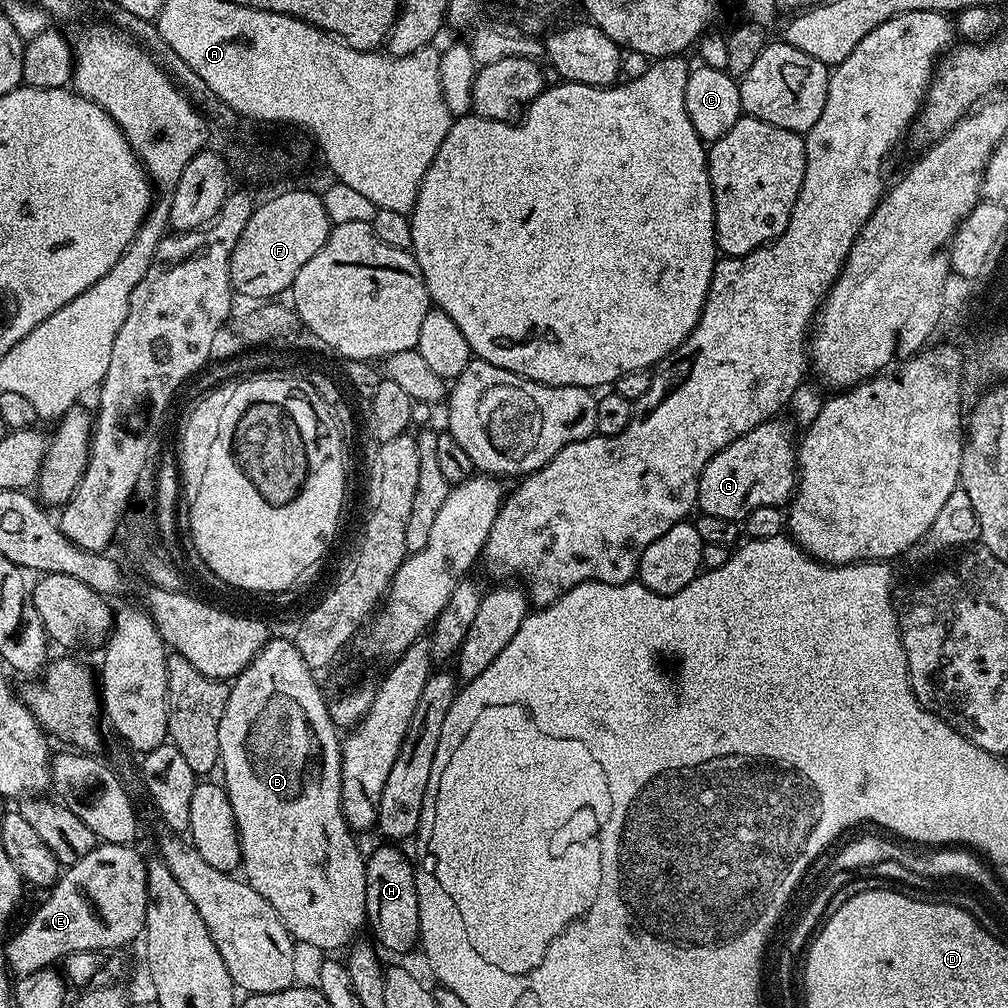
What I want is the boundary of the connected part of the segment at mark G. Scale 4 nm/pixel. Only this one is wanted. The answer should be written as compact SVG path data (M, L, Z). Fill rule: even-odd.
M776 423L754 426L754 430L742 434L742 438L730 442L730 446L706 462L696 495L703 515L740 522L750 510L783 505L793 495L798 479L797 445L788 437L787 426Z

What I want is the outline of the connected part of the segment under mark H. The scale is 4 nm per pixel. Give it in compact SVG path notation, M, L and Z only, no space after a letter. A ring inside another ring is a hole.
M392 842L381 843L381 848L376 848L366 856L364 869L366 870L366 921L367 927L372 927L372 932L376 935L375 943L379 945L385 953L388 952L408 952L413 947L417 947L420 939L420 911L418 910L418 894L416 893L416 869L413 861L403 852L403 847Z

